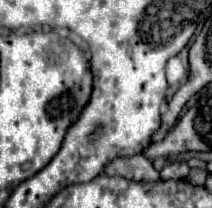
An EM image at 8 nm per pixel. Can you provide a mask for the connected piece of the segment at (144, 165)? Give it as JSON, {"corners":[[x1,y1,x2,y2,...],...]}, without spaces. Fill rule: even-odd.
{"corners":[[138,153,132,157,116,157,112,159,106,169,106,175,120,175,120,177,128,177,132,181,158,181,160,173,154,169,152,161]]}

